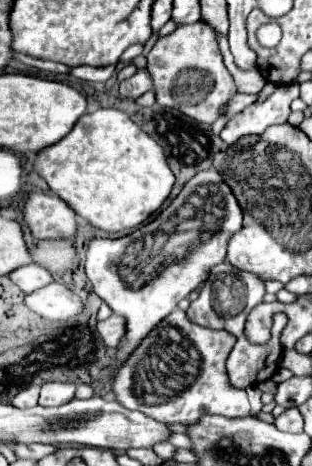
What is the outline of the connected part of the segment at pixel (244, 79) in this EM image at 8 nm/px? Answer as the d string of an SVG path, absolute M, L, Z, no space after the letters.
M219 33L215 34L220 51L224 58L224 64L233 76L237 90L246 94L259 93L267 83L265 77L258 69L251 71L242 71L238 69L236 64L233 62L234 59L230 52L227 35L220 35Z

